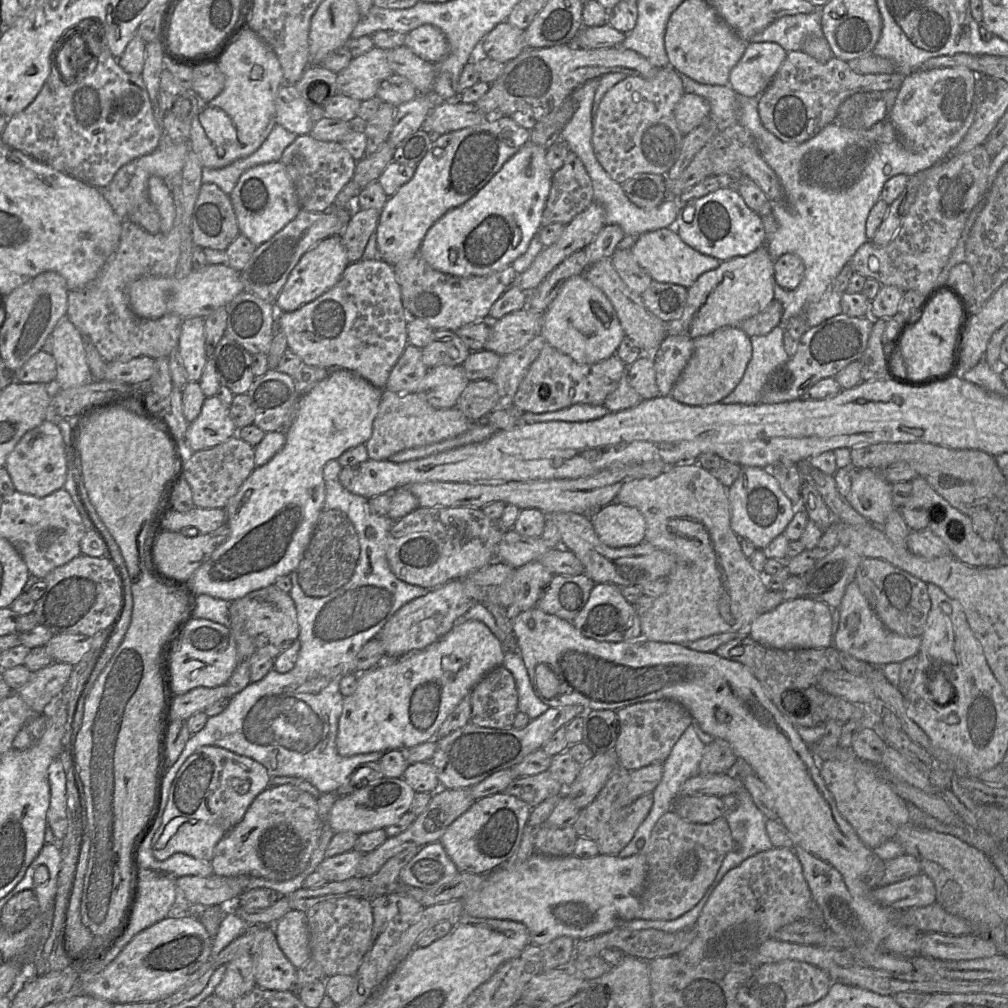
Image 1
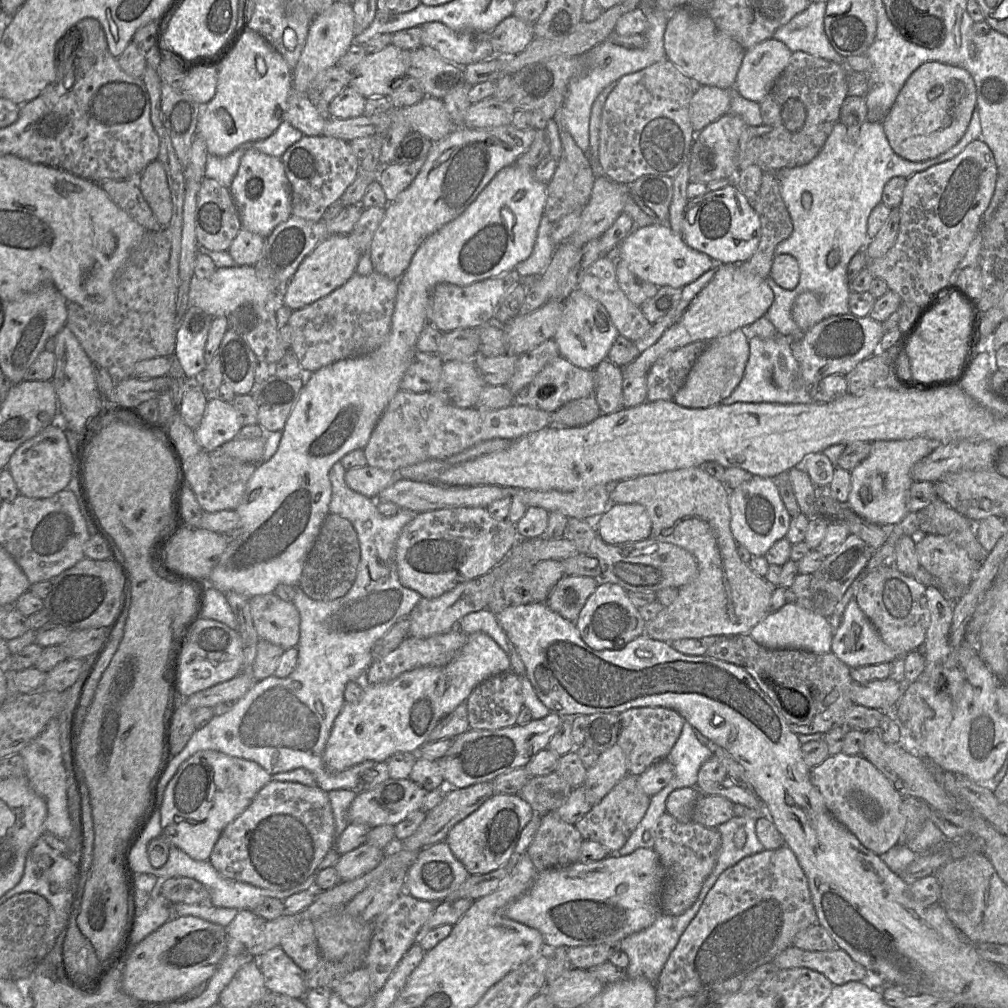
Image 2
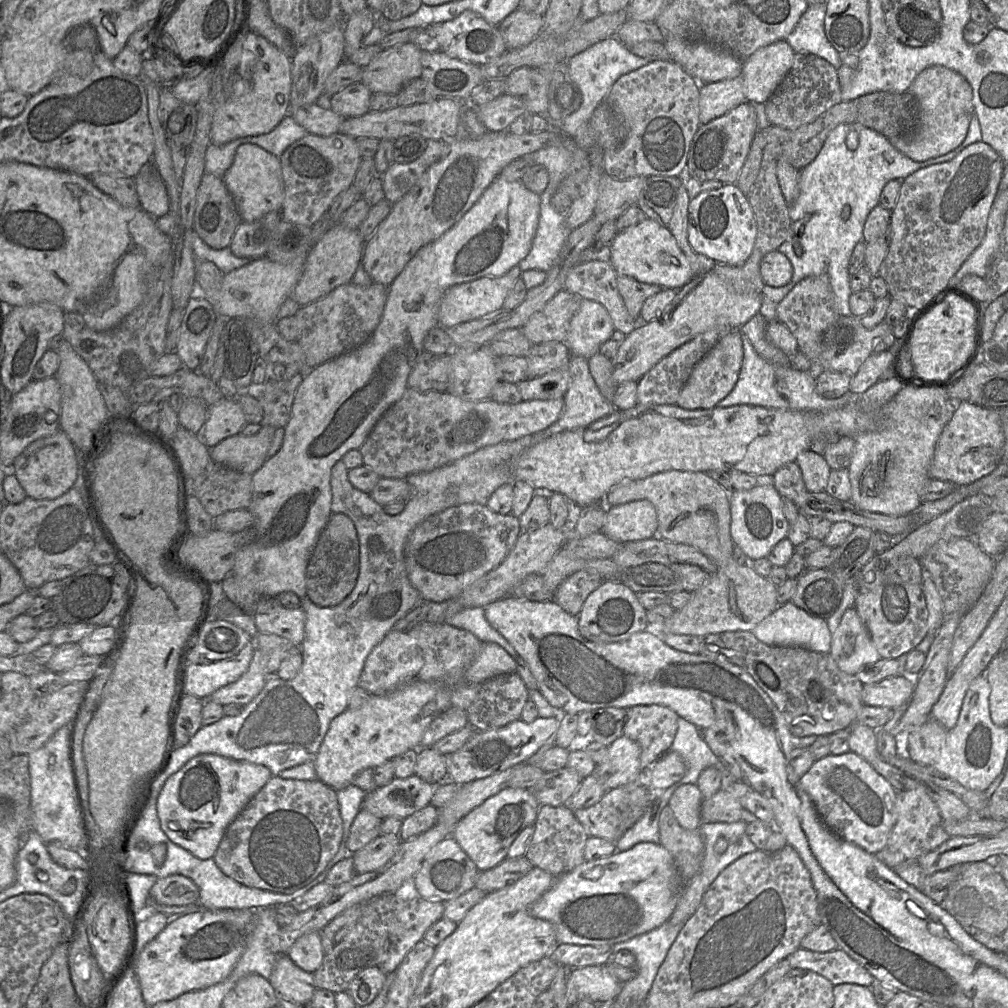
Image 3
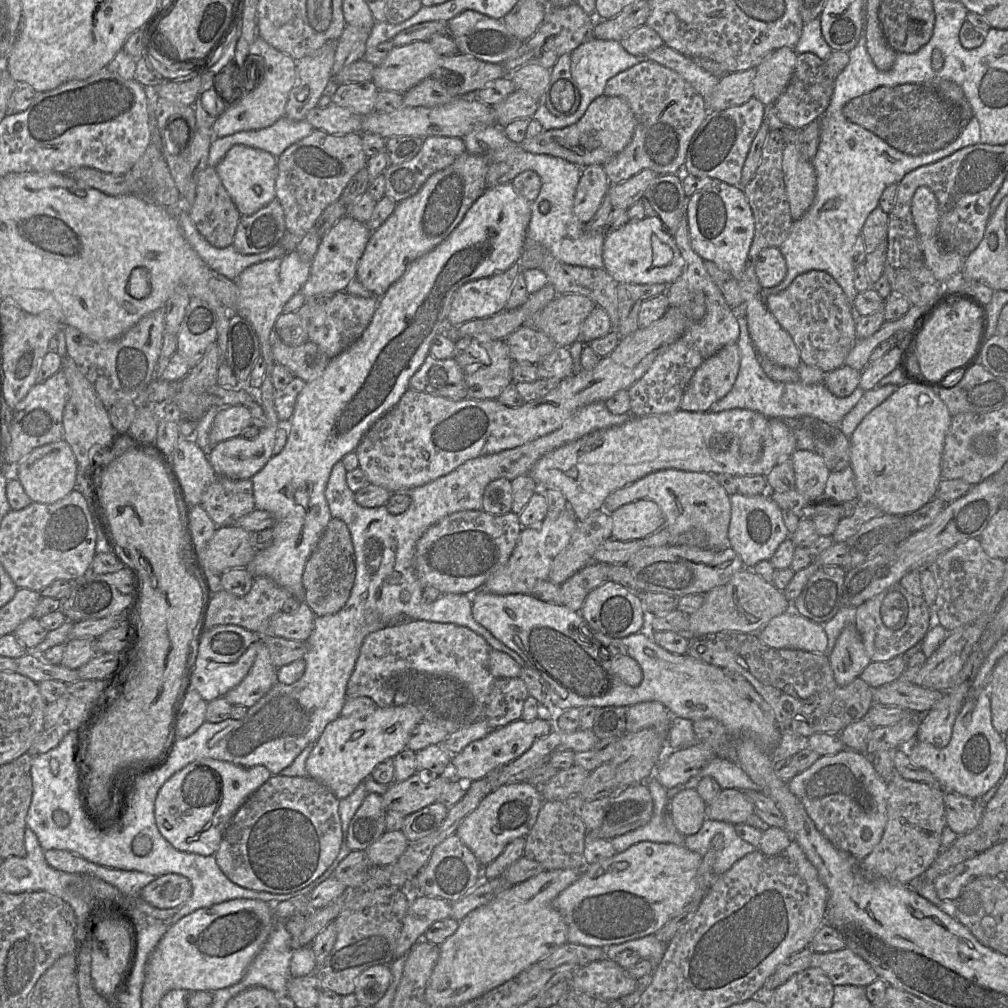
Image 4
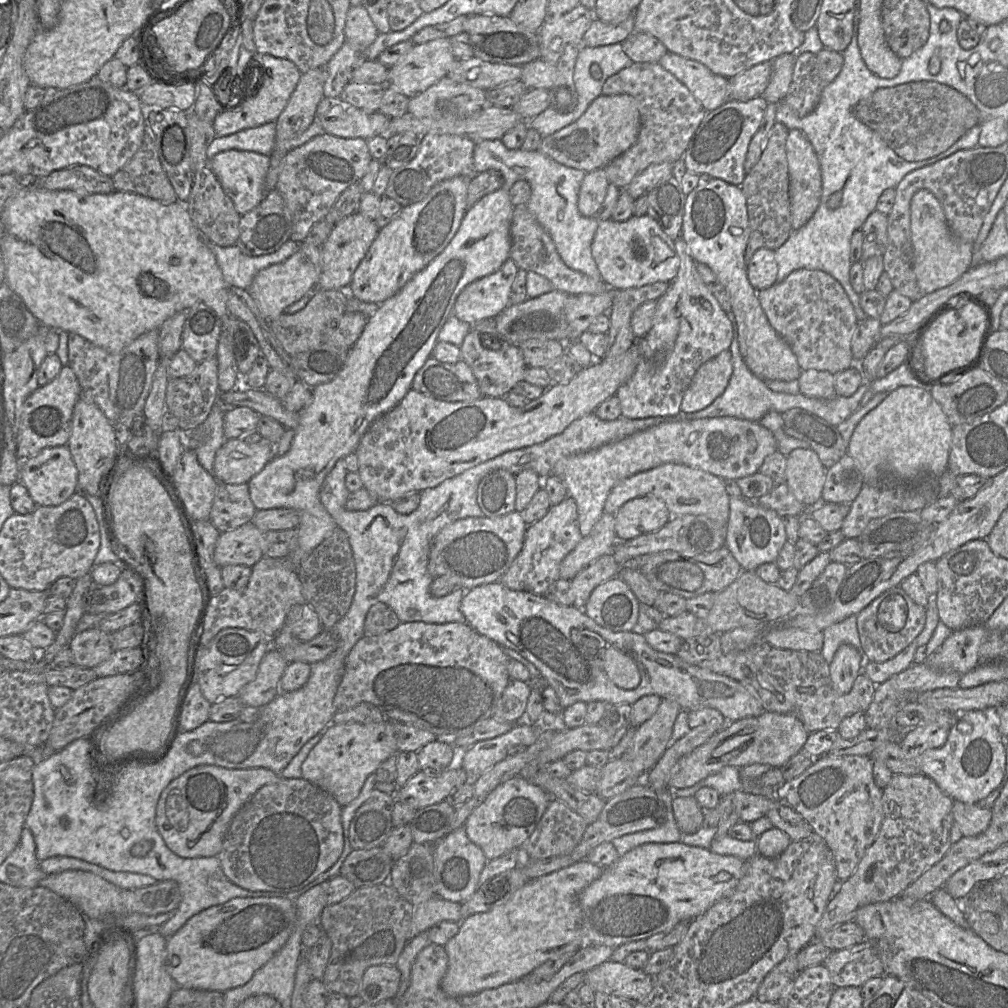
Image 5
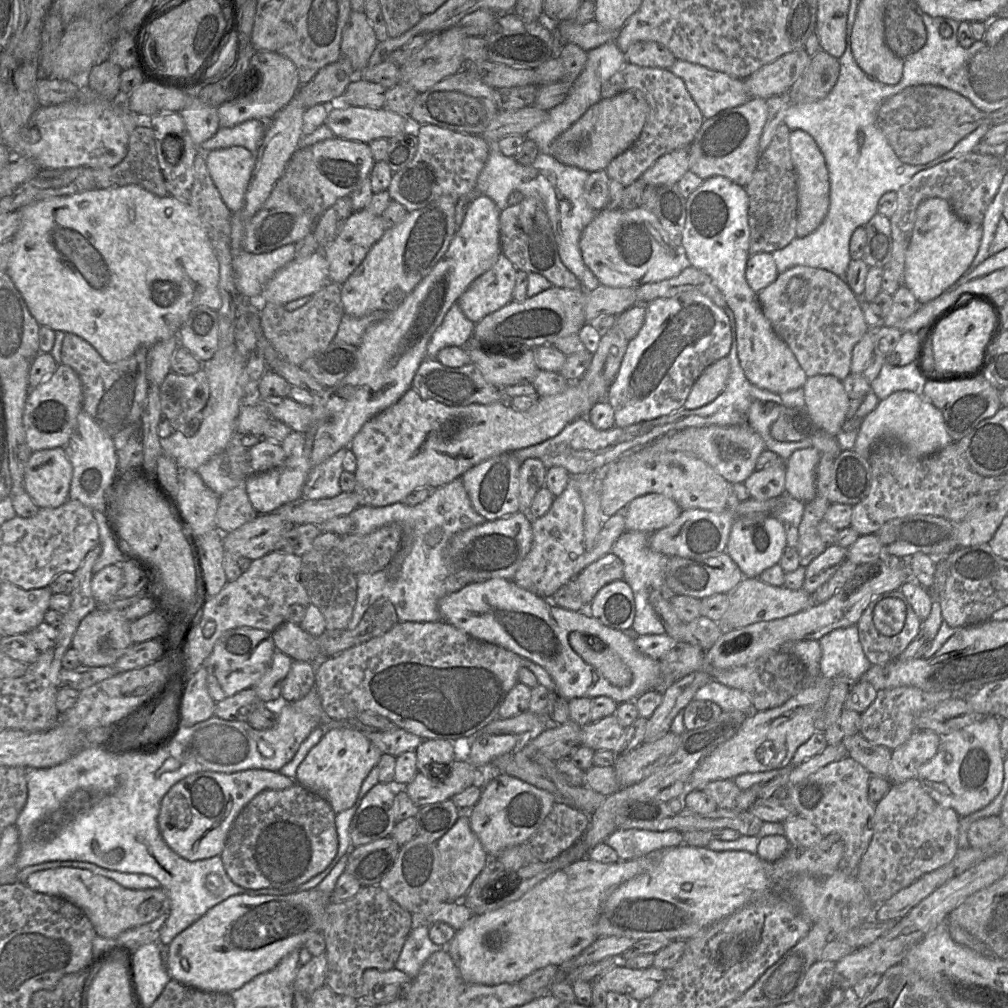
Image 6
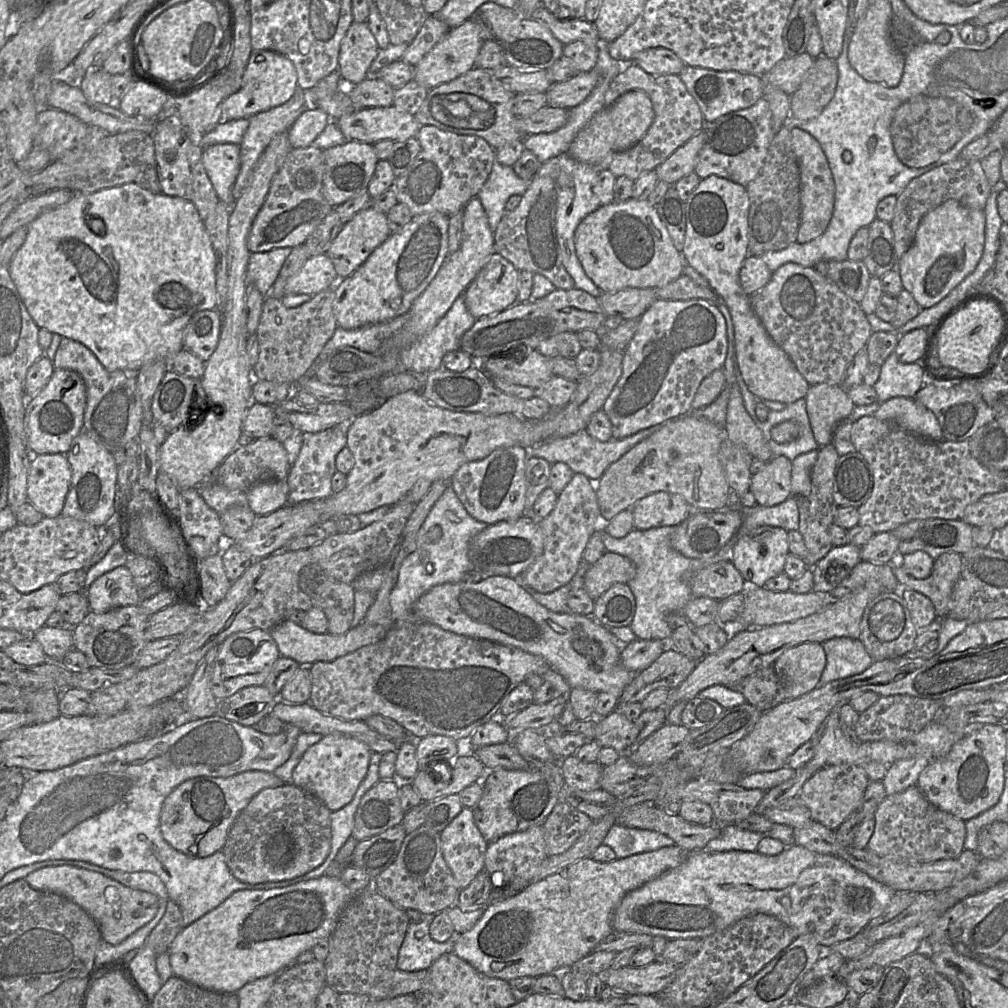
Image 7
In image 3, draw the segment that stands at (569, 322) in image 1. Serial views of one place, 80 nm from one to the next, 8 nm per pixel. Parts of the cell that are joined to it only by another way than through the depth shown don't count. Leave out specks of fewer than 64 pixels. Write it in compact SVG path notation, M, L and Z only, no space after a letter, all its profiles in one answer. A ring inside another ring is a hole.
M581 299L578 311L572 317L565 345L571 355L587 360L599 352L601 345L613 334L612 319L600 303Z

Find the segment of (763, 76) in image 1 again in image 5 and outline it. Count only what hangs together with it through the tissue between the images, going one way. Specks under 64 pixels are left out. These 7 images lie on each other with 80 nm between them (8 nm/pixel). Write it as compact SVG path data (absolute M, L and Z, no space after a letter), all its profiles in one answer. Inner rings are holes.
M782 54L772 63L769 84L762 94L767 103L779 104L786 96L790 84L797 54Z

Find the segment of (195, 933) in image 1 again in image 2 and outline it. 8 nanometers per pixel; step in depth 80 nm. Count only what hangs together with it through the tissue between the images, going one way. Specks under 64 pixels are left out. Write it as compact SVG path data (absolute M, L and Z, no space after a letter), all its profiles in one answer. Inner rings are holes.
M195 916L171 918L135 946L130 944L126 947L120 960L123 961L121 988L140 1004L149 1006L181 1000L193 988L213 976L226 953L227 939L226 927L222 925Z

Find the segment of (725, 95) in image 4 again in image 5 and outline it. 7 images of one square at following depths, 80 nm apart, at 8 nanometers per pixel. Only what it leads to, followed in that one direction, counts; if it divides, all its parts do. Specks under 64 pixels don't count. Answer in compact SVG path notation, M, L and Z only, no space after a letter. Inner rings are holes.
M773 61L757 64L750 69L728 79L729 100L748 101L762 96L767 88Z

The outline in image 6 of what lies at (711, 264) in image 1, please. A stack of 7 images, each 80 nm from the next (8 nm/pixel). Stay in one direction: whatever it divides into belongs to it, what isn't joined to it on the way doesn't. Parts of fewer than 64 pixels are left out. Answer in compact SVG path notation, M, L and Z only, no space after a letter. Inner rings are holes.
M643 207L597 212L583 230L579 246L584 263L607 287L637 288L660 282L679 275L687 265L684 253L671 241L658 218Z

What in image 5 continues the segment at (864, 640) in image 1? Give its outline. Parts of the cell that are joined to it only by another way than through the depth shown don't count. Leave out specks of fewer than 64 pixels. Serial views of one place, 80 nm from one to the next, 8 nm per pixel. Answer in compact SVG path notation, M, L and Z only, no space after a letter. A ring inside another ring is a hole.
M849 644L841 645L830 663L830 678L839 694L848 693L862 672L865 663L863 653Z

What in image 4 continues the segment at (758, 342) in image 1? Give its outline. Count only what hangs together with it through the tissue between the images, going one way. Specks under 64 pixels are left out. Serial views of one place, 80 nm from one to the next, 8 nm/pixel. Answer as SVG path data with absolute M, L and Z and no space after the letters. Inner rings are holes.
M738 317L740 334L736 344L740 351L740 367L732 389L711 405L709 412L729 409L746 409L758 412L767 418L796 419L804 416L819 419L828 424L839 424L843 417L858 403L865 391L859 386L847 397L834 396L823 384L806 385L802 382L783 383L771 380L763 371L759 356L751 342L747 321Z

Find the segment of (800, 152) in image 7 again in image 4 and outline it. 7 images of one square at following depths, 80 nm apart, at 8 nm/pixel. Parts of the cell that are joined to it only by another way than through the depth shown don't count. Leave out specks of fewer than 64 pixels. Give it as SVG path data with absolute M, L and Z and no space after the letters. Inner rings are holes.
M788 143L782 156L786 194L793 221L799 220L810 208L816 193L816 174L812 162L805 161L798 148Z

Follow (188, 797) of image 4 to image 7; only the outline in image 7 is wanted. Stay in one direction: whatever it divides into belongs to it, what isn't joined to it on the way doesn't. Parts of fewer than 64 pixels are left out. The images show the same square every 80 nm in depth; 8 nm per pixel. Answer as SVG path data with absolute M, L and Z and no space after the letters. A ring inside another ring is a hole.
M246 771L231 777L194 777L177 786L164 800L160 830L174 849L191 858L206 858L222 851L229 831L249 802L260 791L285 783L274 773Z

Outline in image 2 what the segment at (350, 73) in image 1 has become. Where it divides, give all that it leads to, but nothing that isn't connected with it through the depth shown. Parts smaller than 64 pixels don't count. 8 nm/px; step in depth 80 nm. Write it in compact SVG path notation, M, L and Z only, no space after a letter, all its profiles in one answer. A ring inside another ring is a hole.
M388 45L380 51L368 53L351 71L348 86L366 99L388 96L393 82L406 76L402 52Z

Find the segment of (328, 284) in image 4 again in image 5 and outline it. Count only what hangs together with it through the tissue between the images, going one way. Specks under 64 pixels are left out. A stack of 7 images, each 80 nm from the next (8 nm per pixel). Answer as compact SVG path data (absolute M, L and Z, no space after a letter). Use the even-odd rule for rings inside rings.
M358 211L339 221L321 246L322 269L318 279L318 289L346 290L347 292L353 274L378 233L379 227L376 222Z

